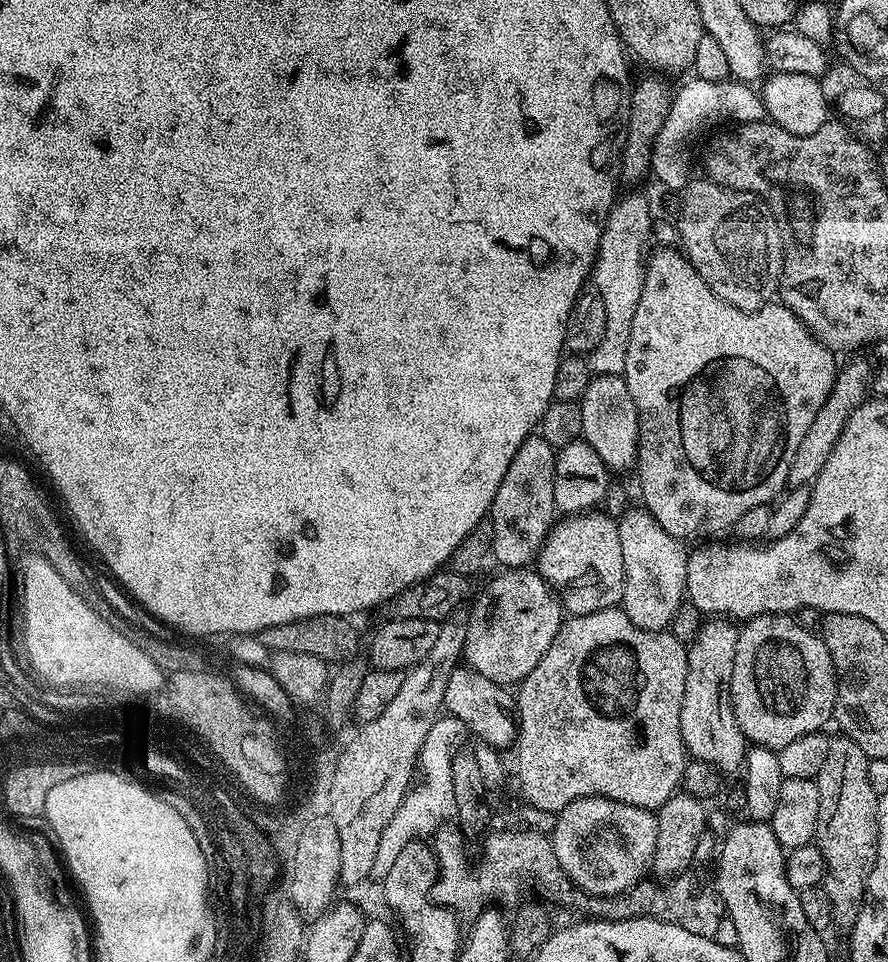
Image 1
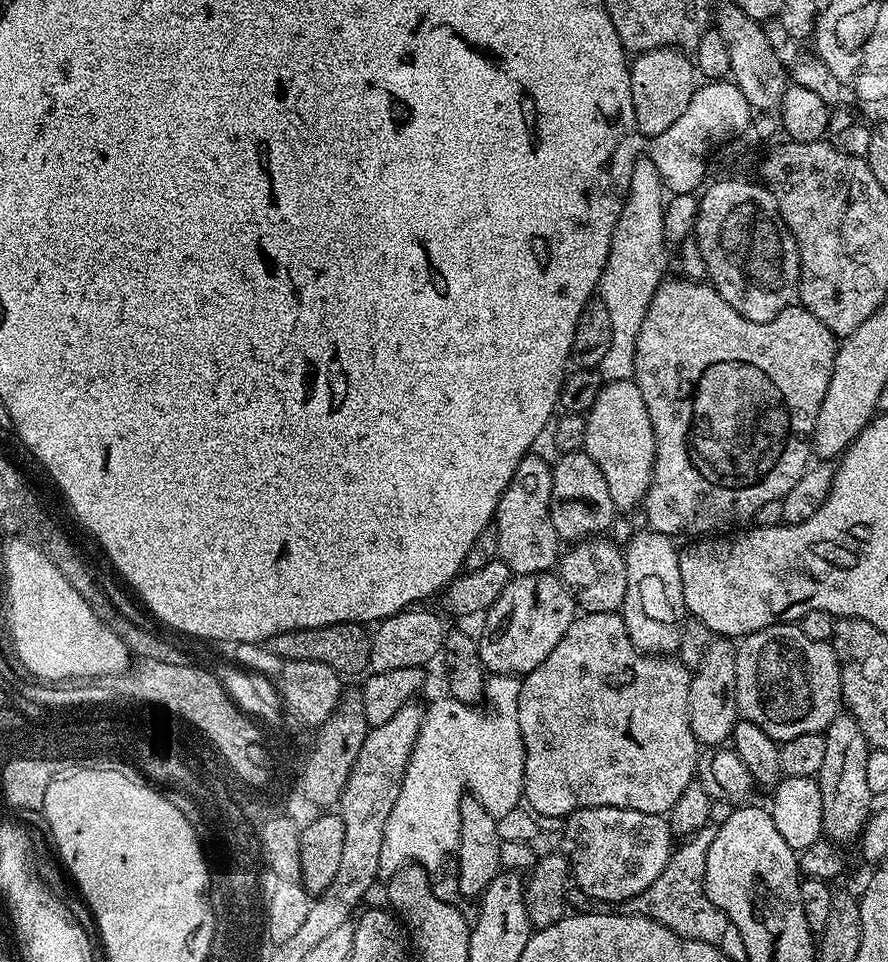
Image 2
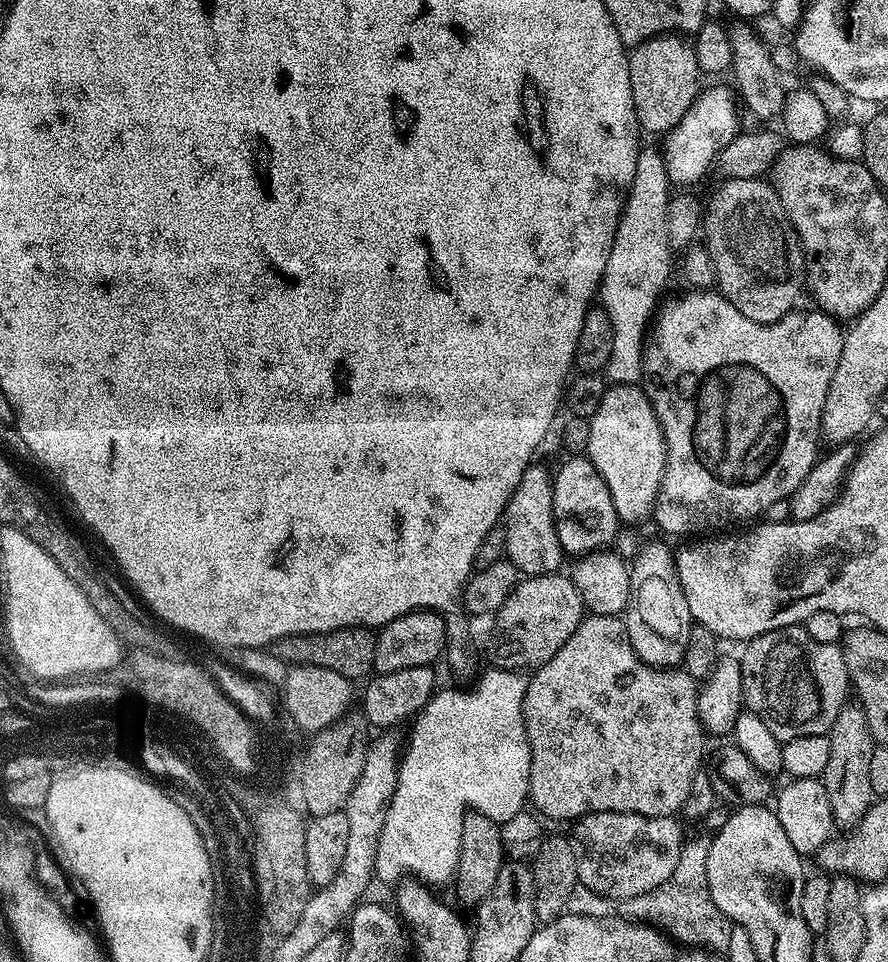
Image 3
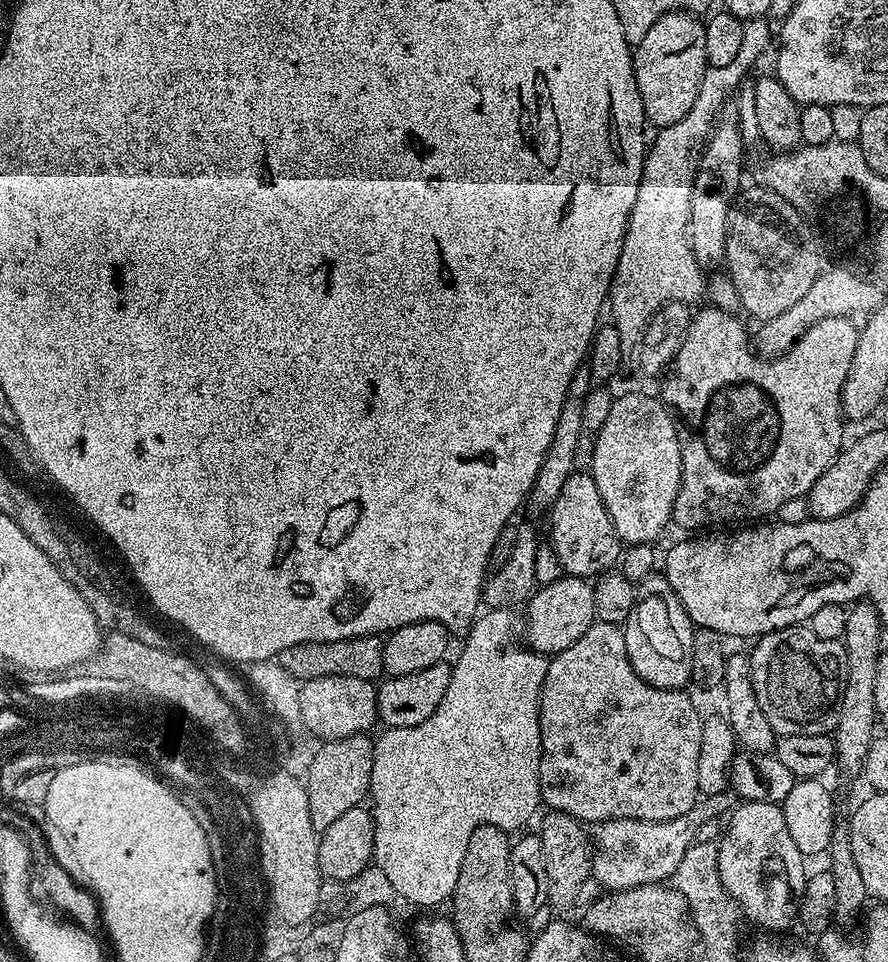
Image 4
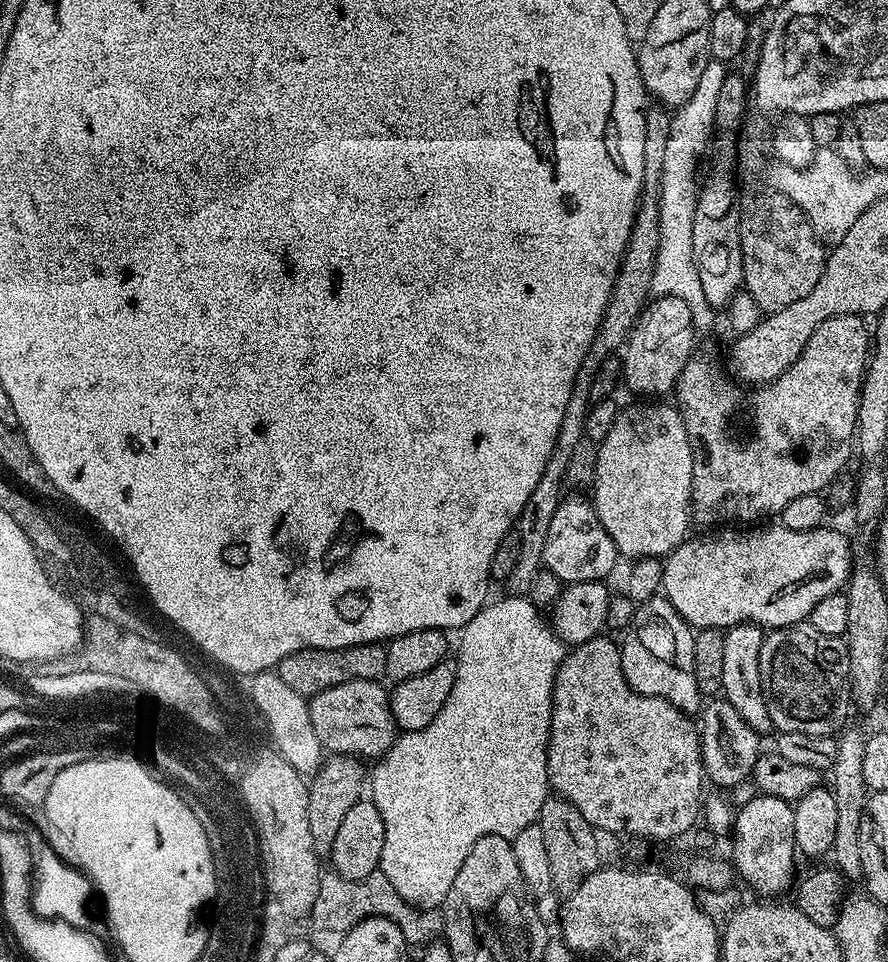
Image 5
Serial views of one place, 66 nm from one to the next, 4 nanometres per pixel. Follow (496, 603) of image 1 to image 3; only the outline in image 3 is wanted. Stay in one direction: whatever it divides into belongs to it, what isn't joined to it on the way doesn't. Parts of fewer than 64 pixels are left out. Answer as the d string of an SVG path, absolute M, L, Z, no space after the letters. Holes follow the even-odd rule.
M571 575L529 576L521 579L510 598L494 614L496 656L501 665L513 670L535 670L545 664L578 630L586 609Z

